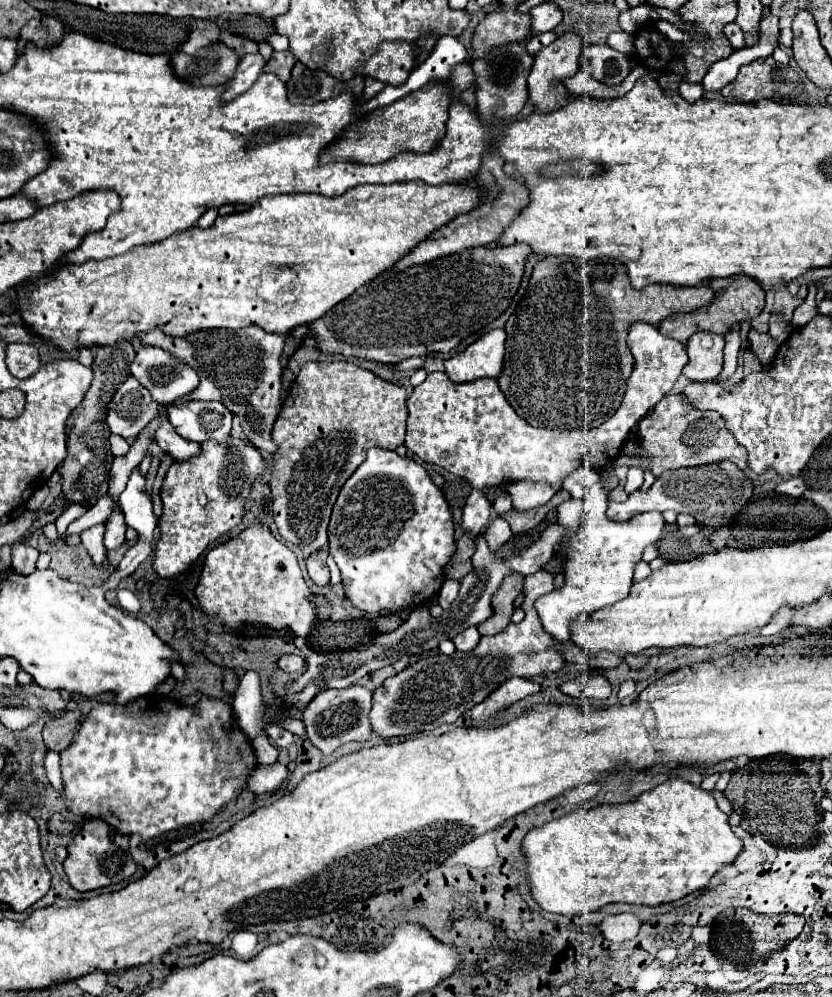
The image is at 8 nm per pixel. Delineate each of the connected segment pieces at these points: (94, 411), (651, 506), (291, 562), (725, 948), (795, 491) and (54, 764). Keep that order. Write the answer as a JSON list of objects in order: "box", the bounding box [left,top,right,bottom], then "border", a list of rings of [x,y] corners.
[{"box":[58,341,136,505],"border":[[[120,341],[116,345],[100,347],[96,351],[96,357],[92,363],[94,379],[82,403],[72,411],[68,419],[68,427],[66,427],[68,457],[58,467],[58,473],[64,479],[66,503],[94,505],[108,491],[110,467],[112,467],[114,455],[110,451],[110,441],[108,441],[110,431],[106,431],[106,403],[110,403],[110,395],[116,391],[116,387],[130,377],[130,363],[134,359],[134,353],[136,351],[130,341]]]},{"box":[606,463,754,527],"border":[[[712,463],[712,465],[702,465],[702,467],[664,471],[648,491],[638,489],[630,493],[624,503],[608,499],[606,515],[614,521],[628,521],[630,517],[644,513],[644,511],[662,513],[666,509],[672,509],[676,513],[690,513],[700,525],[720,527],[720,525],[728,525],[742,511],[742,507],[750,501],[752,493],[754,493],[752,481],[736,465]]]},{"box":[194,523,316,639],"border":[[[254,523],[248,529],[244,529],[238,537],[232,537],[226,543],[208,551],[194,593],[208,619],[218,625],[226,625],[230,629],[262,625],[262,627],[282,631],[288,627],[288,631],[294,637],[306,639],[312,633],[316,623],[316,605],[312,601],[314,593],[304,581],[296,553],[290,547],[286,547],[282,541],[278,541],[272,535],[270,527],[264,523]]]},{"box":[710,907,804,967],"border":[[[738,907],[738,909],[726,909],[722,911],[714,925],[712,925],[712,939],[710,949],[720,961],[728,961],[736,967],[750,967],[764,959],[768,953],[776,951],[778,947],[786,945],[794,937],[800,935],[804,927],[804,917],[796,913],[780,913],[780,915],[762,915],[754,913],[750,909]]]},{"box":[776,477,806,497],"border":[[[792,477],[792,479],[788,479],[788,481],[778,483],[776,491],[778,491],[778,493],[782,493],[782,495],[800,497],[800,495],[806,491],[806,481],[804,481],[802,477]]]},{"box":[44,749,62,791],"border":[[[50,749],[44,757],[44,765],[46,765],[46,775],[50,779],[50,783],[54,785],[56,791],[62,789],[62,779],[60,779],[60,757],[58,757],[58,751]]]}]

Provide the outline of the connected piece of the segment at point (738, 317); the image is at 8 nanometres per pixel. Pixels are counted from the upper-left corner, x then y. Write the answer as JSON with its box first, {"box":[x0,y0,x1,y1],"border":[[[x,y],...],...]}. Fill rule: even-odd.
{"box":[658,275,764,343],"border":[[[734,275],[734,277],[726,277],[726,279],[710,279],[708,285],[714,291],[714,299],[710,305],[700,307],[698,311],[692,311],[692,313],[672,315],[670,319],[664,319],[658,325],[658,331],[662,331],[662,335],[666,335],[670,339],[686,343],[696,331],[726,333],[732,323],[754,319],[756,315],[760,315],[760,311],[764,307],[764,289],[758,285],[758,281],[754,281],[746,275]]]}

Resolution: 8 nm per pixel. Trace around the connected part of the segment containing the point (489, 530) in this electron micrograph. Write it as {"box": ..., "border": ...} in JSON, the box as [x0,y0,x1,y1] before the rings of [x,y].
{"box":[484,519,512,549],"border":[[[494,519],[486,527],[484,537],[486,537],[490,549],[494,549],[494,547],[500,547],[502,543],[506,543],[512,537],[512,531],[510,531],[510,525],[504,519]]]}

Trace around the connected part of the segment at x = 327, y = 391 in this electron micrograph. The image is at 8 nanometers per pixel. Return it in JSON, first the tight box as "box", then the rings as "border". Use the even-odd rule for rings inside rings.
{"box":[270,361,406,557],"border":[[[352,361],[330,363],[306,363],[298,373],[290,395],[286,397],[282,411],[272,427],[272,439],[278,451],[270,459],[270,489],[272,489],[272,513],[280,535],[298,545],[308,557],[314,551],[328,545],[328,521],[338,491],[346,479],[364,463],[370,447],[396,449],[404,443],[406,433],[406,389],[388,383],[364,367]]]}

